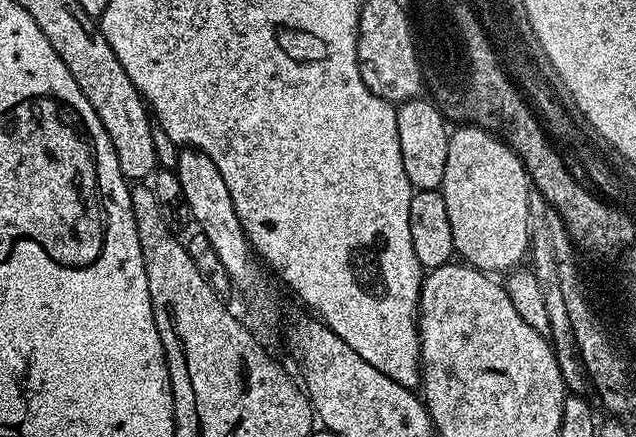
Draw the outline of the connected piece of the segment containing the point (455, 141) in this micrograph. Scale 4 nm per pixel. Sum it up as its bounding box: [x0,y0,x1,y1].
[442,126,533,274]

